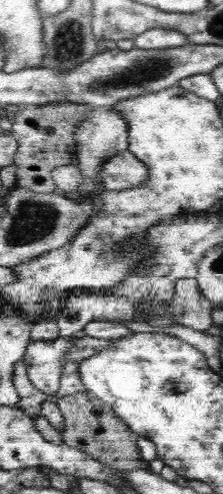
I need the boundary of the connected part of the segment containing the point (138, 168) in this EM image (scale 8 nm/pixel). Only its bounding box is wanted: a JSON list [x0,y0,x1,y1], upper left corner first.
[100,150,148,191]

